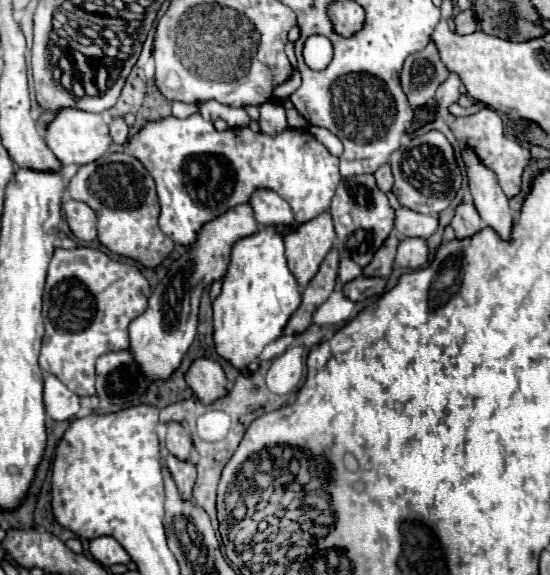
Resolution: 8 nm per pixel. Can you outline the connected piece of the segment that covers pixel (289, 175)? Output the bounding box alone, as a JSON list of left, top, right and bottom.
[127,114,341,246]

